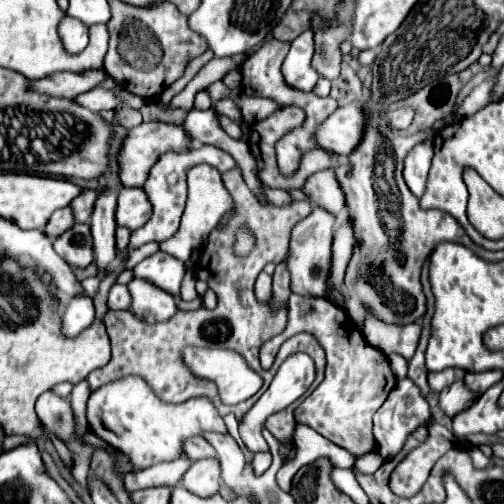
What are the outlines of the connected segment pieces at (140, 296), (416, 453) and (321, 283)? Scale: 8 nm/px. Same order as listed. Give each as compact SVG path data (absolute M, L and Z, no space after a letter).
M132 279L128 289L132 293L132 311L150 323L166 321L178 311L178 295L168 295L168 291L164 293L144 279Z
M432 423L432 427L428 427L428 441L420 447L416 447L406 459L404 463L400 463L394 473L392 473L392 491L396 491L396 495L402 497L410 497L412 493L416 493L424 481L428 479L428 473L432 469L432 465L456 443L454 435L438 423Z
M314 207L308 217L304 217L294 229L290 239L290 259L288 269L292 275L292 293L306 297L324 297L328 291L328 277L332 267L332 227L336 217L322 207Z

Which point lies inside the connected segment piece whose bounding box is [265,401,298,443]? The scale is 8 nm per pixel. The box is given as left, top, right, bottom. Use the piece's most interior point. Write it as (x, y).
(282, 423)

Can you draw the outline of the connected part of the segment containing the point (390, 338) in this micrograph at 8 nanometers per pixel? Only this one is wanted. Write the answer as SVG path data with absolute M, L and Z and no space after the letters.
M368 311L364 325L363 335L369 345L384 351L386 355L400 353L400 355L406 355L406 359L412 359L418 347L420 331L422 331L420 323L414 323L414 325L388 324L378 319L372 311Z

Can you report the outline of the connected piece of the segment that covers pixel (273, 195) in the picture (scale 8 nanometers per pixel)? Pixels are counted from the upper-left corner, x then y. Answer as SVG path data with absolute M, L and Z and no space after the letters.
M266 189L266 197L272 201L272 203L276 203L276 205L284 205L284 203L292 203L294 199L286 193L286 191L280 191L280 189Z

